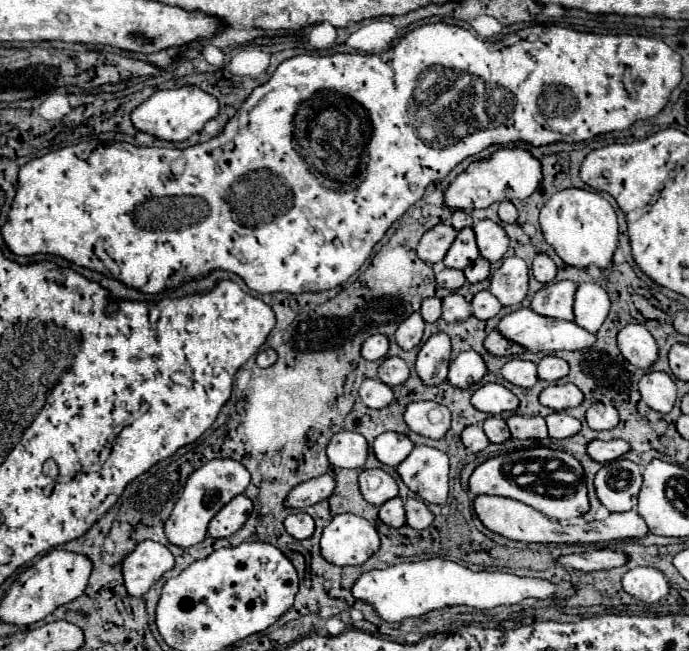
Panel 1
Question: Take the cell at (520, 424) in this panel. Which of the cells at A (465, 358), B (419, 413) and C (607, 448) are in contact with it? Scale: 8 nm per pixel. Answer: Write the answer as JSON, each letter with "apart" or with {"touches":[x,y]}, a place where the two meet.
{"A":"apart","B":"apart","C":"apart"}

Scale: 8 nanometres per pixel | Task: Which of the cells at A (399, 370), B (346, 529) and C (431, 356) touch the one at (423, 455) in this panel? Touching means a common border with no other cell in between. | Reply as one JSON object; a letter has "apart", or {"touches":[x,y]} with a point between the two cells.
{"A":"apart","B":"apart","C":"apart"}

